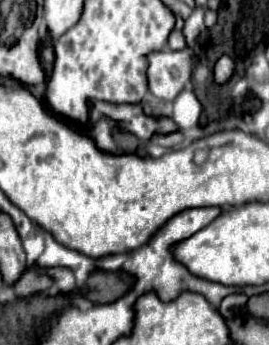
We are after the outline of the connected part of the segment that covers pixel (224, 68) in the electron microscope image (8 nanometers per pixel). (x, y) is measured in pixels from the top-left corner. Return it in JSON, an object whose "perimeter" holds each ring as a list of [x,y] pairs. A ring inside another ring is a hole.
{"perimeter":[[[223,55],[217,63],[215,63],[215,69],[213,69],[213,81],[217,85],[225,85],[231,77],[233,77],[233,71],[235,71],[235,65],[231,61],[231,57]]]}

